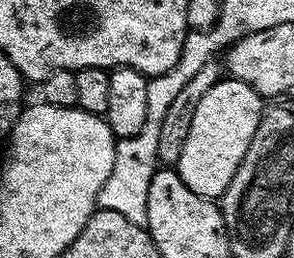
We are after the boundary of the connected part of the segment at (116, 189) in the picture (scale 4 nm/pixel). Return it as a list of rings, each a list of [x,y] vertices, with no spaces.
[[[213,26],[208,30],[190,31],[183,42],[183,50],[179,54],[179,62],[167,70],[167,74],[150,79],[147,86],[147,118],[143,130],[134,136],[126,136],[117,140],[115,162],[111,166],[111,174],[107,174],[107,182],[97,195],[96,207],[111,210],[115,214],[123,214],[127,222],[147,225],[147,190],[151,190],[151,178],[159,170],[157,151],[159,150],[159,130],[164,115],[170,109],[171,102],[178,97],[180,90],[194,78],[203,66],[212,61],[221,48],[220,27]]]

